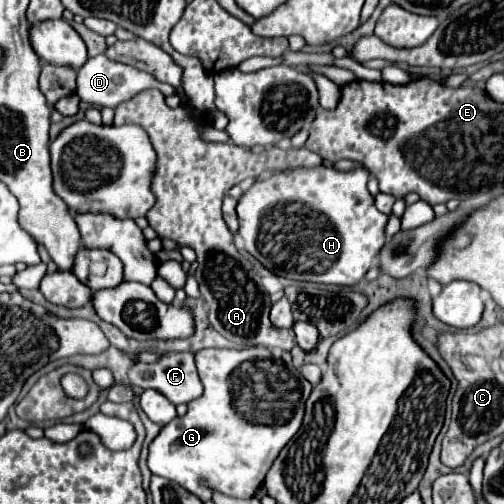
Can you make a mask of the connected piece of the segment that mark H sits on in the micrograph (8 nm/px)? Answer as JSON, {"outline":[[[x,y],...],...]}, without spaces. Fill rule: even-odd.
{"outline":[[[296,167],[296,169],[288,169],[288,171],[280,171],[270,175],[264,181],[256,181],[238,201],[238,221],[240,221],[240,237],[244,239],[244,249],[254,255],[266,269],[270,269],[272,273],[280,275],[280,277],[288,277],[294,281],[314,281],[314,283],[330,283],[330,285],[356,285],[362,281],[362,277],[366,275],[366,271],[370,269],[374,257],[378,255],[380,247],[384,245],[384,225],[388,221],[388,217],[384,213],[380,213],[374,205],[374,197],[368,193],[366,189],[366,181],[368,181],[368,171],[364,167],[356,167],[350,171],[336,171],[332,167]]]}

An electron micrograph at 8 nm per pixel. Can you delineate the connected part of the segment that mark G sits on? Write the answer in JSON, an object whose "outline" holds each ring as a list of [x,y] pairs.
{"outline":[[[250,347],[250,349],[202,349],[196,353],[196,367],[198,367],[198,375],[200,375],[200,381],[204,385],[204,393],[202,397],[194,399],[188,403],[188,411],[184,417],[176,417],[172,419],[168,425],[162,427],[162,431],[154,437],[154,441],[148,445],[148,469],[154,473],[154,475],[160,475],[160,477],[168,477],[176,483],[180,483],[184,489],[188,489],[190,493],[194,493],[196,497],[200,497],[202,501],[208,501],[210,499],[210,491],[216,489],[224,495],[230,495],[230,497],[240,497],[240,499],[248,499],[248,497],[254,497],[254,493],[258,491],[258,487],[264,483],[264,475],[268,473],[268,469],[272,467],[274,459],[278,457],[280,449],[296,435],[296,431],[300,429],[302,425],[302,417],[304,417],[304,403],[312,391],[312,385],[292,367],[288,369],[288,365],[282,361],[282,359],[276,359],[268,349],[260,349],[260,347]]]}

